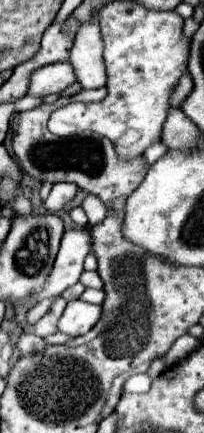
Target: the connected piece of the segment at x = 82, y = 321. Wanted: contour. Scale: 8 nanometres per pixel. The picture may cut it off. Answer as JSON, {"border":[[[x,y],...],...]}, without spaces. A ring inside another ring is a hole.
{"border":[[[80,300],[68,302],[68,306],[58,322],[58,330],[64,334],[70,334],[70,336],[80,336],[80,334],[86,334],[88,330],[92,330],[94,324],[100,320],[100,316],[102,316],[100,308],[94,308]]]}

